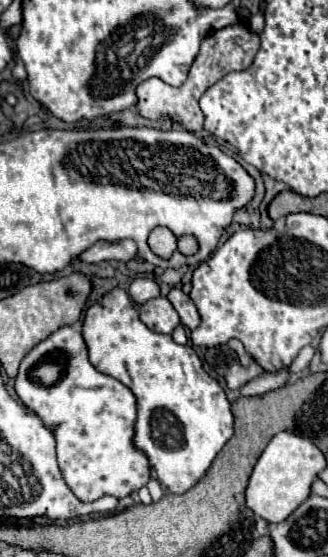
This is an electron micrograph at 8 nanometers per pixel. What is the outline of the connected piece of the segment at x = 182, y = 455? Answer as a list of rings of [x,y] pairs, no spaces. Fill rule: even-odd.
[[[121,287],[107,291],[99,303],[93,303],[85,311],[81,335],[87,343],[91,365],[97,371],[103,371],[105,375],[119,379],[137,397],[137,419],[135,419],[133,443],[139,451],[147,455],[161,485],[165,485],[169,493],[185,493],[187,489],[191,489],[205,475],[215,455],[233,435],[233,415],[231,415],[225,391],[219,387],[215,379],[211,379],[203,371],[201,359],[191,347],[177,345],[171,339],[171,335],[149,331],[139,319],[139,313],[131,297]]]

